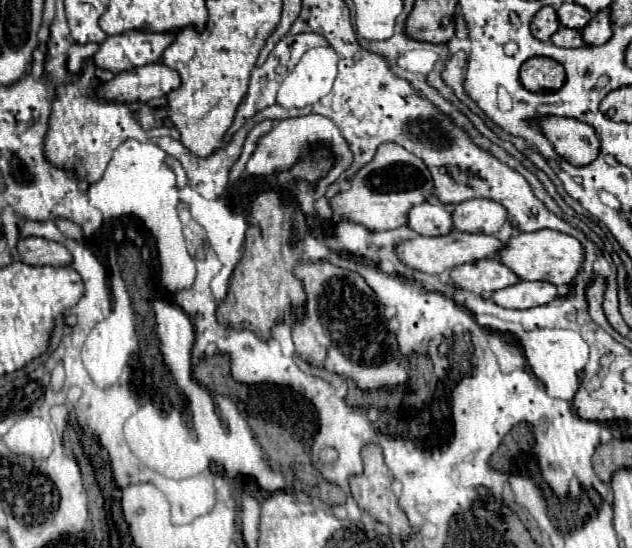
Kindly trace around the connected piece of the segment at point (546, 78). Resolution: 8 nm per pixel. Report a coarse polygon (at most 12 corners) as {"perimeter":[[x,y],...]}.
{"perimeter":[[529,58],[519,72],[529,92],[559,90],[565,70],[553,58]]}

